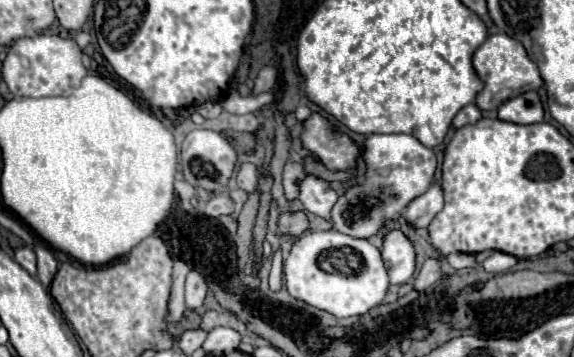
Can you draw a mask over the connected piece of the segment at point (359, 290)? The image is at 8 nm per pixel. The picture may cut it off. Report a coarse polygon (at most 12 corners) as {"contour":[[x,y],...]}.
{"contour":[[338,231],[284,259],[292,297],[336,317],[380,305],[380,251]]}

